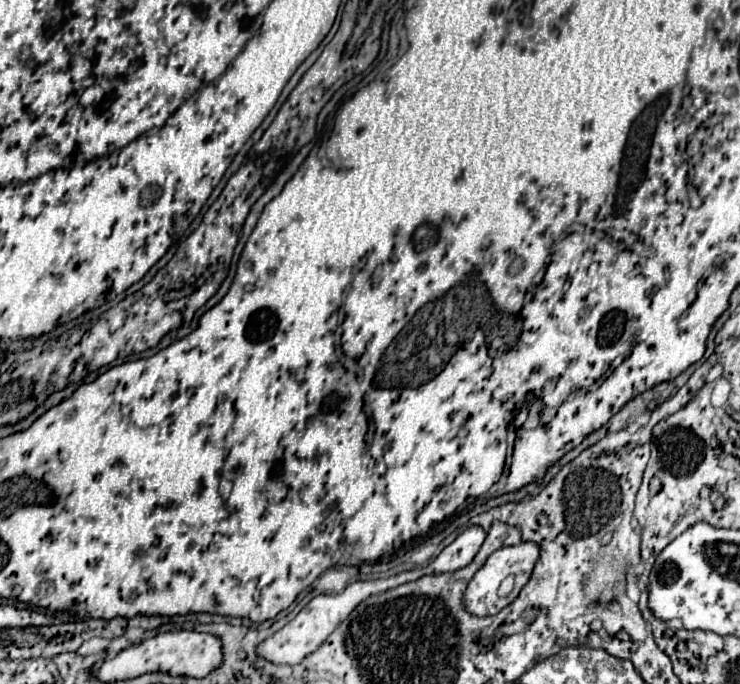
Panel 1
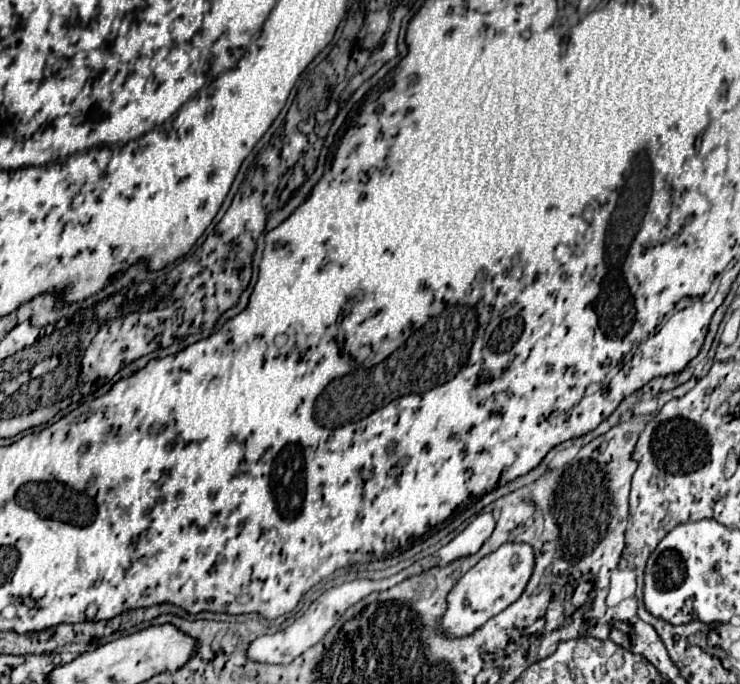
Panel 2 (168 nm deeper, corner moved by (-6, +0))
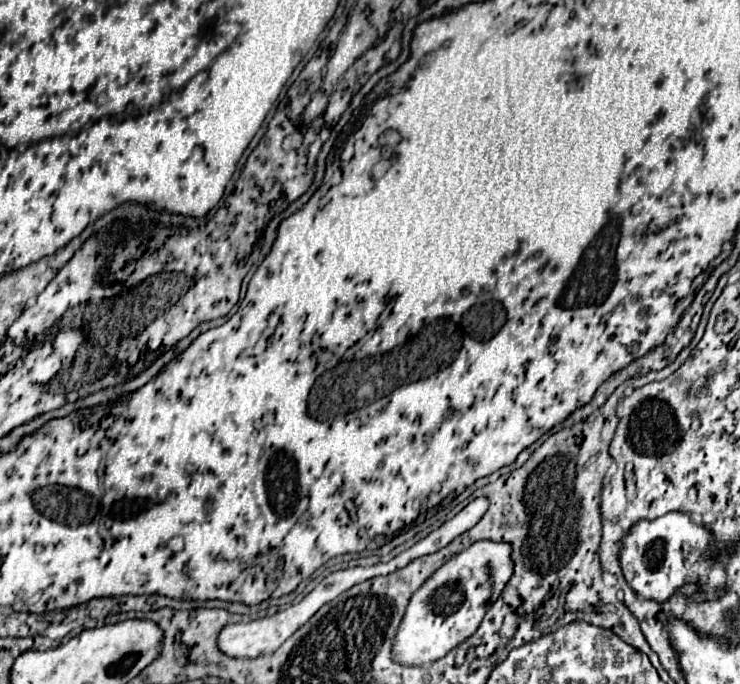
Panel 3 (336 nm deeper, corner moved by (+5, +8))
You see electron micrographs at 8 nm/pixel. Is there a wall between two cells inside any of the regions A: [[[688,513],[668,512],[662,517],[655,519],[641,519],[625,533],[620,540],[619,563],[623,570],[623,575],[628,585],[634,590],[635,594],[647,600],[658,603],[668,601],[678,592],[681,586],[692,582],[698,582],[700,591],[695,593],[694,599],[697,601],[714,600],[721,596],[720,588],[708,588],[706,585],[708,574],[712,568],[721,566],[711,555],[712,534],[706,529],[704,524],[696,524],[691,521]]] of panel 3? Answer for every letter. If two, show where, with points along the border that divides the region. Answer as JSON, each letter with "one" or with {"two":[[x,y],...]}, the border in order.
{"A":"one"}

